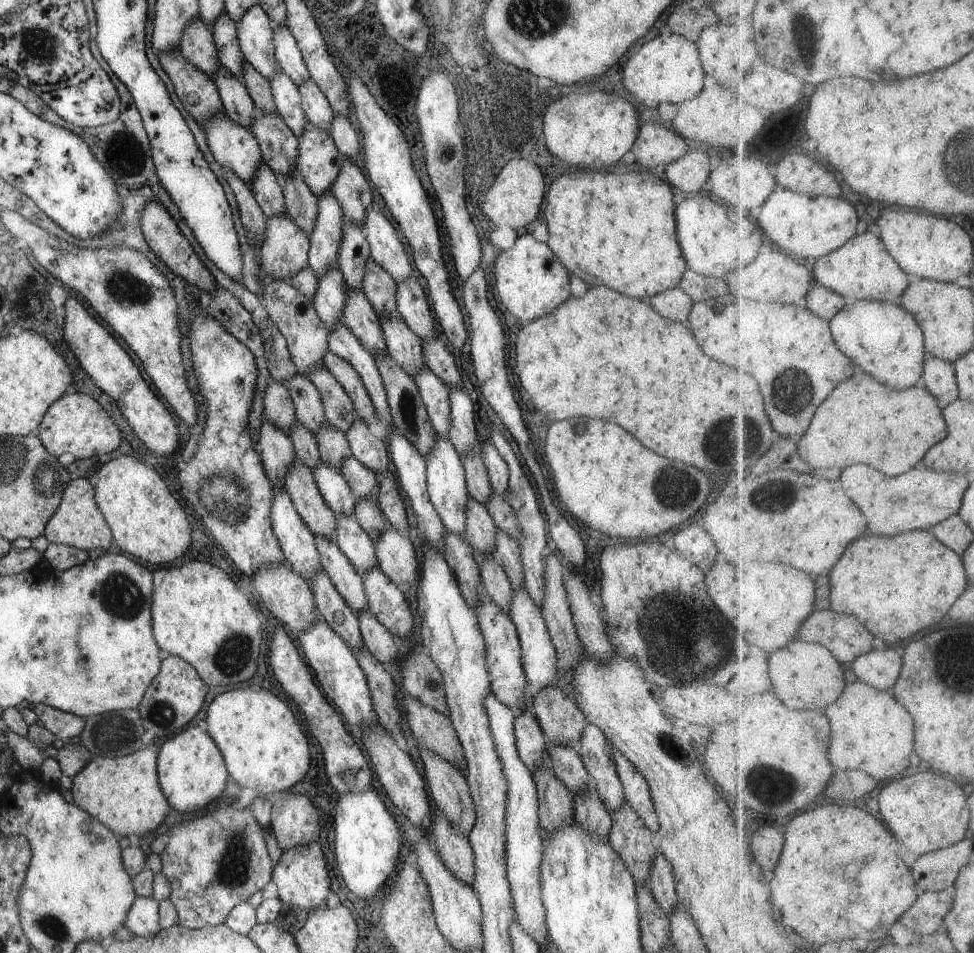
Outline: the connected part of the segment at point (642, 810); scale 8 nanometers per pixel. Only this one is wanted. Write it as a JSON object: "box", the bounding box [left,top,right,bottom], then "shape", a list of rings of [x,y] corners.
{"box":[612,748,660,832],"shape":[[[612,748],[612,760],[616,764],[616,772],[623,786],[625,800],[644,821],[644,824],[652,832],[656,832],[660,828],[660,823],[646,779],[622,752],[614,748]]]}

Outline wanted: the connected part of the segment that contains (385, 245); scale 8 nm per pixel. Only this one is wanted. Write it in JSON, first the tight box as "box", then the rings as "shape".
{"box":[363,206,413,284],"shape":[[[377,206],[368,208],[363,230],[370,246],[371,259],[382,266],[396,284],[413,276],[411,258],[404,252],[404,244],[398,238],[396,228]]]}

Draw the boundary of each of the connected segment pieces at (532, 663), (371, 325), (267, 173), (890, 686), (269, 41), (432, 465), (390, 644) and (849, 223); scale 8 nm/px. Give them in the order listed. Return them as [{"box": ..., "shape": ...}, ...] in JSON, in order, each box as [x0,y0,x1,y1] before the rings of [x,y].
[{"box":[510,587,557,696],"shape":[[[526,587],[513,590],[512,604],[510,604],[510,620],[516,627],[520,648],[522,668],[527,680],[527,686],[533,696],[536,696],[542,688],[548,688],[557,681],[557,654],[548,634],[547,624],[542,611],[532,597],[526,592]]]},{"box":[342,289,387,358],"shape":[[[350,289],[348,291],[348,296],[344,300],[342,320],[350,328],[352,334],[362,342],[364,350],[370,352],[374,358],[376,358],[376,354],[387,353],[379,316],[374,311],[363,290]]]},{"box":[250,161,287,218],"shape":[[[264,161],[262,164],[258,164],[250,190],[253,192],[260,210],[267,218],[282,216],[287,212],[281,183],[280,178],[264,164]]]},{"box":[853,648,905,690],"shape":[[[892,648],[862,655],[853,668],[858,678],[880,690],[894,690],[903,675],[905,657]]]},{"box":[237,4,281,80],"shape":[[[259,4],[252,6],[237,24],[238,44],[245,61],[266,80],[281,70],[274,54],[273,25]]]},{"box":[425,437,470,536],"shape":[[[436,437],[432,452],[425,458],[428,496],[446,531],[456,536],[466,532],[466,504],[470,500],[466,488],[464,467],[450,440]]]},{"box":[357,611,398,664],"shape":[[[369,611],[357,614],[362,640],[368,652],[381,664],[394,662],[398,658],[398,647],[394,637]]]},{"box":[756,185,860,262],"shape":[[[779,185],[756,216],[760,224],[764,225],[772,246],[792,253],[804,262],[817,262],[846,246],[858,234],[860,224],[858,208],[848,200],[794,192],[782,185]]]}]

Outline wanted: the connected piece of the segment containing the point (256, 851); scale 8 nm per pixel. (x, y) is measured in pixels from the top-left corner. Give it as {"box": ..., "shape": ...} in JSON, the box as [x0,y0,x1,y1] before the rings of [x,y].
{"box":[159,806,274,929],"shape":[[[218,806],[204,816],[196,816],[172,826],[170,833],[165,836],[166,848],[159,855],[162,858],[161,872],[170,880],[172,892],[169,899],[177,910],[178,924],[192,929],[224,924],[234,906],[246,902],[272,880],[274,864],[266,849],[263,830],[250,807],[236,810],[232,806]]]}

